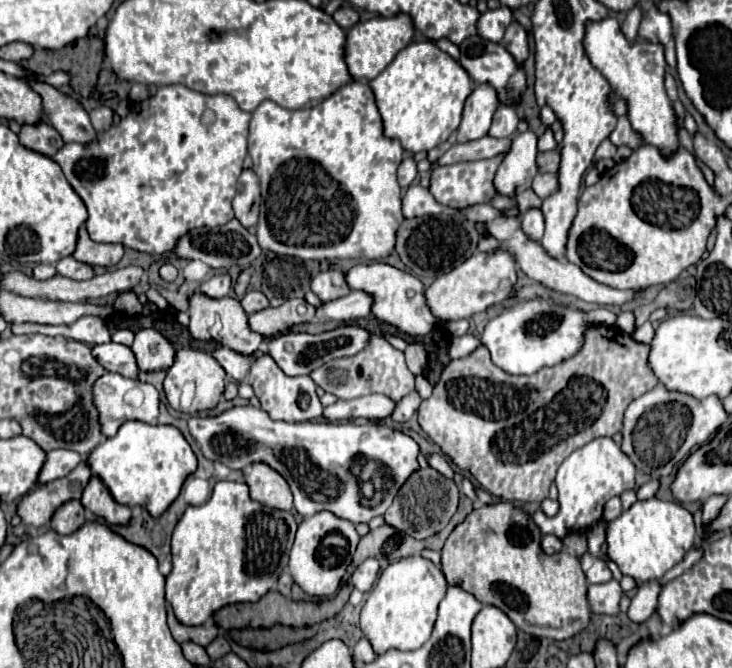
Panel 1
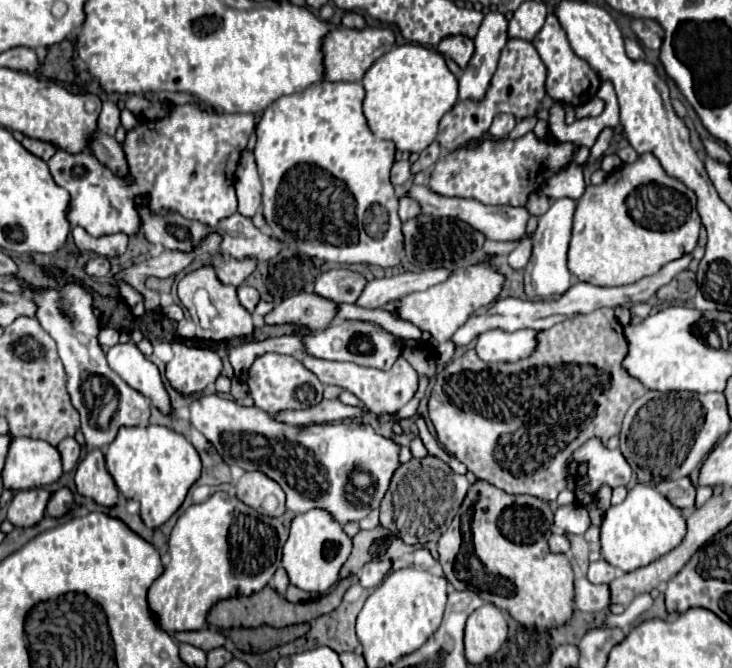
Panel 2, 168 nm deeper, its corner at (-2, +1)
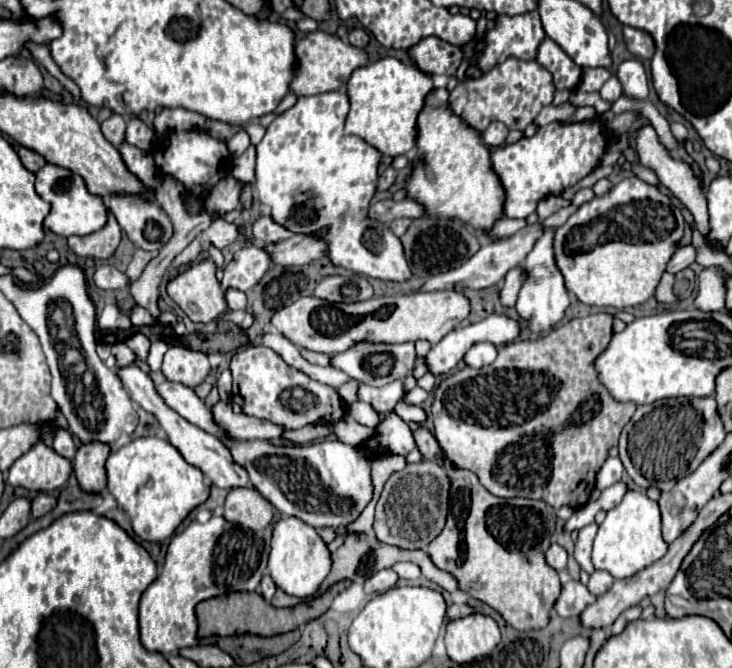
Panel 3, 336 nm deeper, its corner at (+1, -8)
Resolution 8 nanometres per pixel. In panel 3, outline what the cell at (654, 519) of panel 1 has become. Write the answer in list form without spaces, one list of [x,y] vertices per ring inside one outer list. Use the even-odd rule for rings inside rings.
[[[629,491],[623,501],[607,511],[593,541],[595,569],[611,573],[615,579],[631,577],[637,571],[659,561],[667,553],[667,543],[661,537],[661,513],[657,501],[651,501],[643,491]]]

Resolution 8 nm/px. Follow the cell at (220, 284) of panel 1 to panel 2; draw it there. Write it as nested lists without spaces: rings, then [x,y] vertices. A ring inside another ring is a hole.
[[[228,258],[218,270],[216,270],[216,276],[222,284],[232,284],[232,286],[240,286],[246,276],[254,270],[256,262],[246,258],[246,260],[234,260],[234,258]]]

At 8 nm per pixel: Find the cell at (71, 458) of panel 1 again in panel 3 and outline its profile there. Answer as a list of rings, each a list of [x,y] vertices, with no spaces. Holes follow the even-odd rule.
[[[57,429],[55,437],[53,437],[53,445],[51,445],[59,455],[67,457],[67,459],[73,459],[75,457],[75,441],[73,441],[73,435],[67,431],[67,429]]]

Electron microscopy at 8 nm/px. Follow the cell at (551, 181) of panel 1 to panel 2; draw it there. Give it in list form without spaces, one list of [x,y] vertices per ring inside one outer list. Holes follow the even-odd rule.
[[[568,164],[566,168],[562,168],[560,172],[556,172],[546,180],[542,187],[542,192],[550,198],[550,200],[558,200],[558,198],[580,198],[586,188],[583,175],[582,164]]]

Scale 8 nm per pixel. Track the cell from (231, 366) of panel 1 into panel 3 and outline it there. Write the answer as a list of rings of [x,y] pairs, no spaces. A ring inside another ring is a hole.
[[[301,349],[301,355],[313,363],[313,365],[331,365],[331,357],[329,355],[323,355],[323,353],[313,353],[313,351],[307,351],[307,349]]]

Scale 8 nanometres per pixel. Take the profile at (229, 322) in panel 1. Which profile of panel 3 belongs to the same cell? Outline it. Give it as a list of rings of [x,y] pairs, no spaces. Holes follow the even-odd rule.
[[[205,259],[205,261],[199,261],[199,263],[193,263],[189,269],[185,269],[183,273],[179,273],[175,279],[171,279],[167,283],[167,295],[189,315],[191,321],[195,323],[209,323],[213,321],[217,315],[223,315],[225,309],[227,309],[227,303],[225,303],[225,293],[215,277],[217,273],[217,265],[213,263],[213,259]],[[191,305],[197,307],[197,311],[191,309]]]

